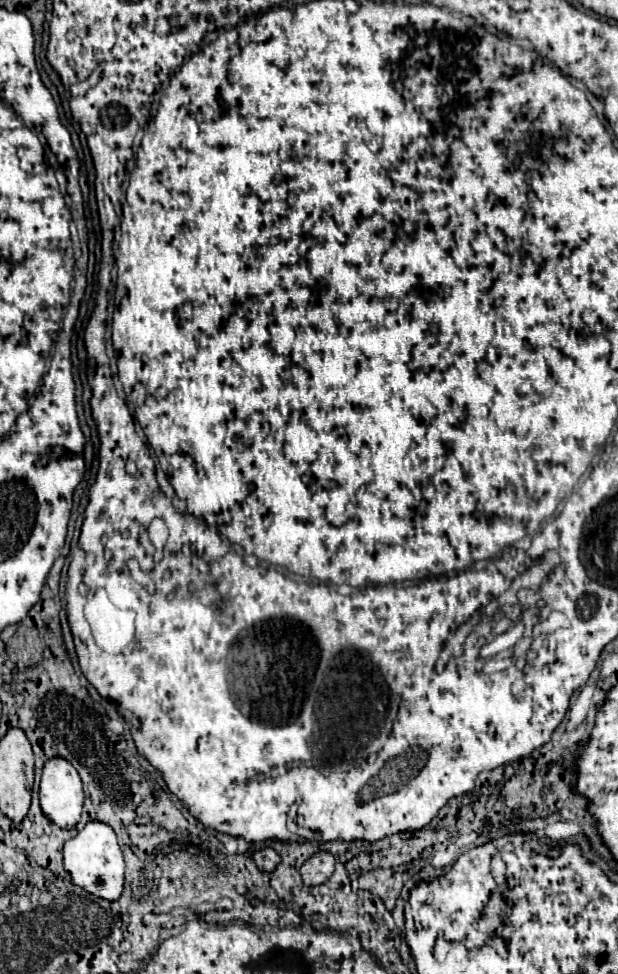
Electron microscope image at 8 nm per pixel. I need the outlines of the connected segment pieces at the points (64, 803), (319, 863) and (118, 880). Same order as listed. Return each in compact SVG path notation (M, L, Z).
M50 758L40 780L42 812L60 828L74 828L82 814L84 792L76 768L66 758Z
M318 852L314 856L310 856L300 872L302 872L302 882L306 886L318 886L318 884L324 884L332 872L334 872L334 856L330 852Z
M100 820L88 822L74 838L70 838L64 844L64 868L66 868L66 872L70 872L72 882L76 886L84 888L86 892L90 892L98 898L114 902L122 894L122 884L124 884L122 850L118 846L114 830Z

